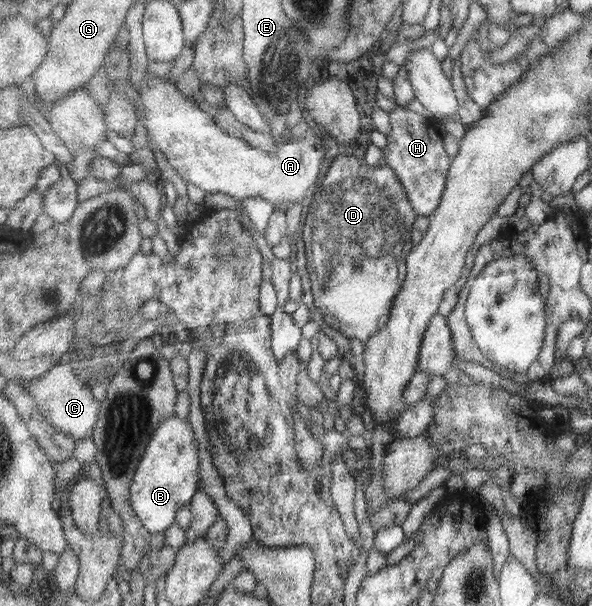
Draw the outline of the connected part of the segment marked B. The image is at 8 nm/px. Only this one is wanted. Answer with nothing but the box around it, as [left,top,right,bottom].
[131,416,201,534]

